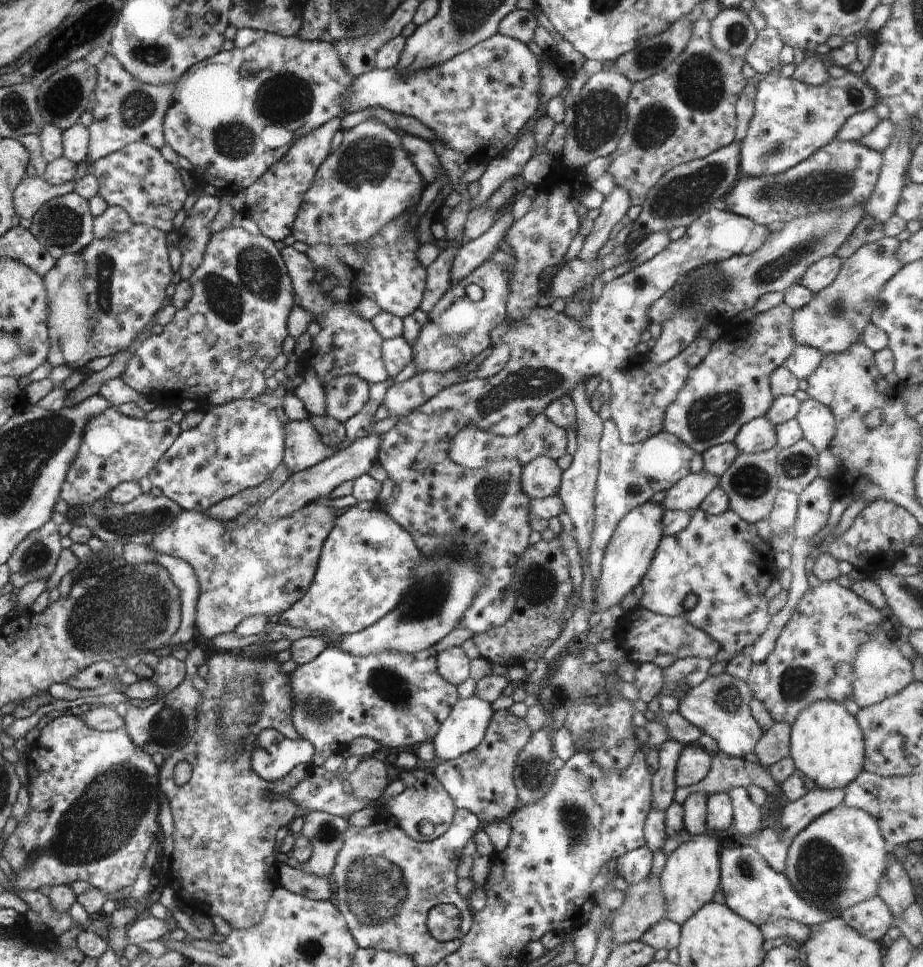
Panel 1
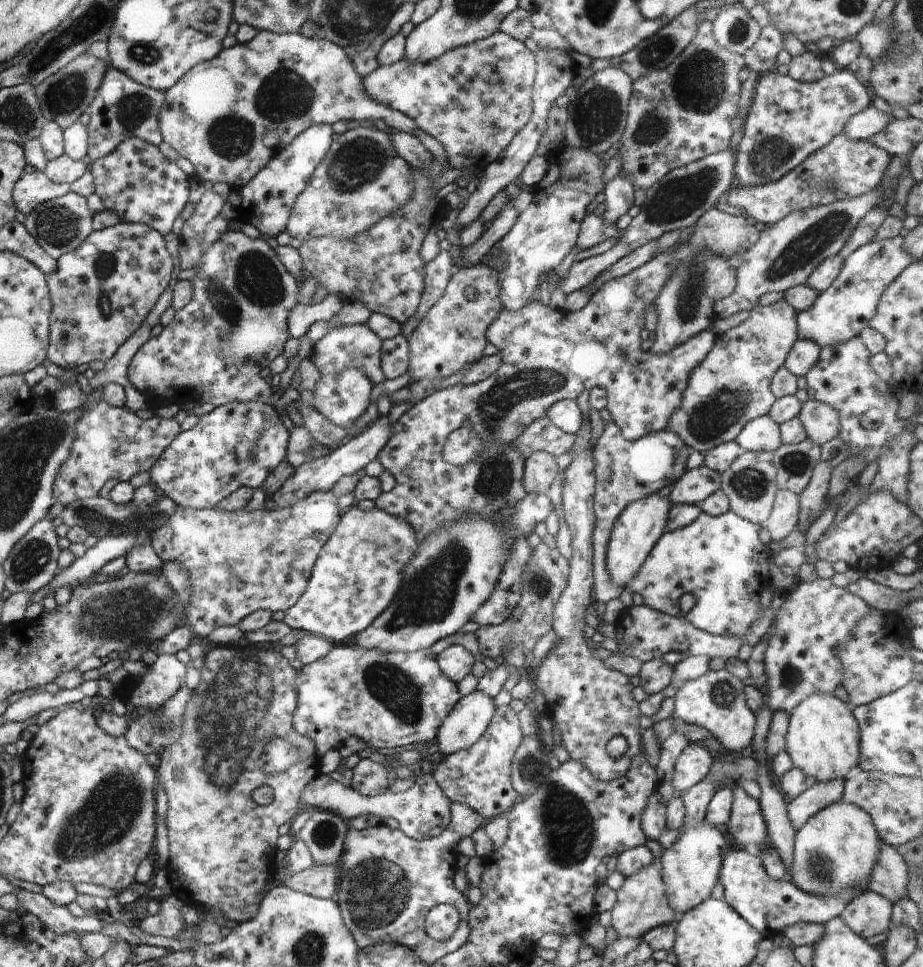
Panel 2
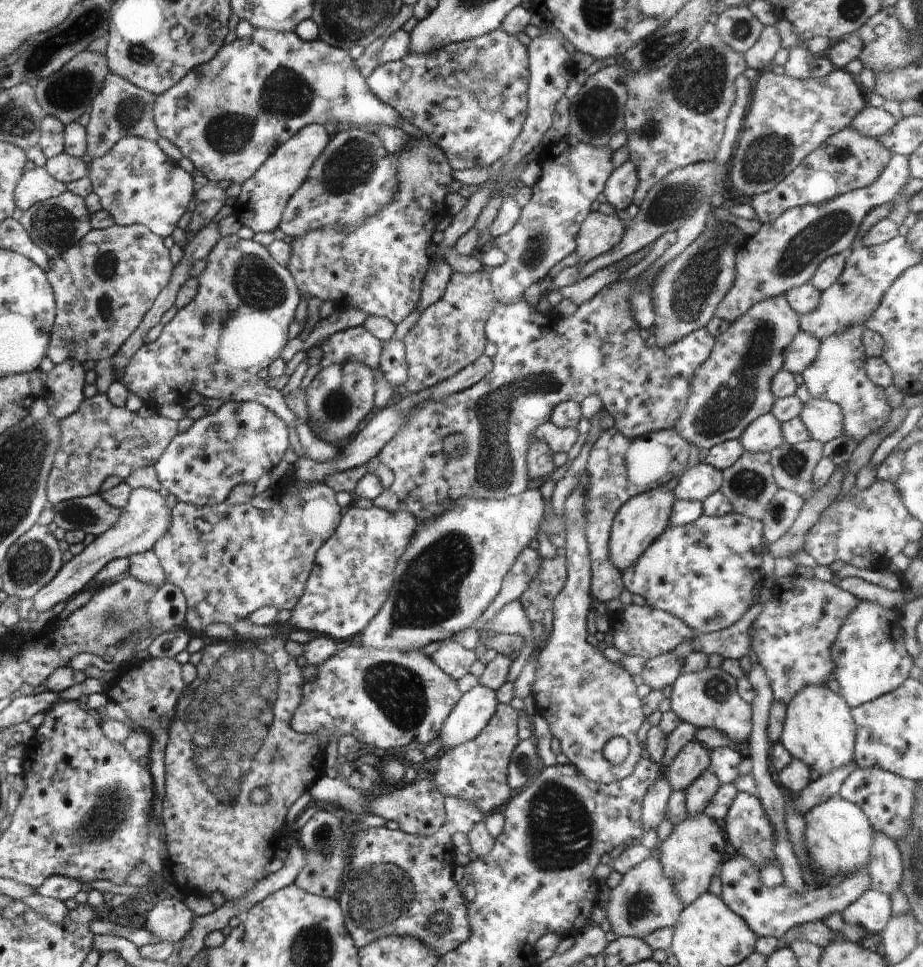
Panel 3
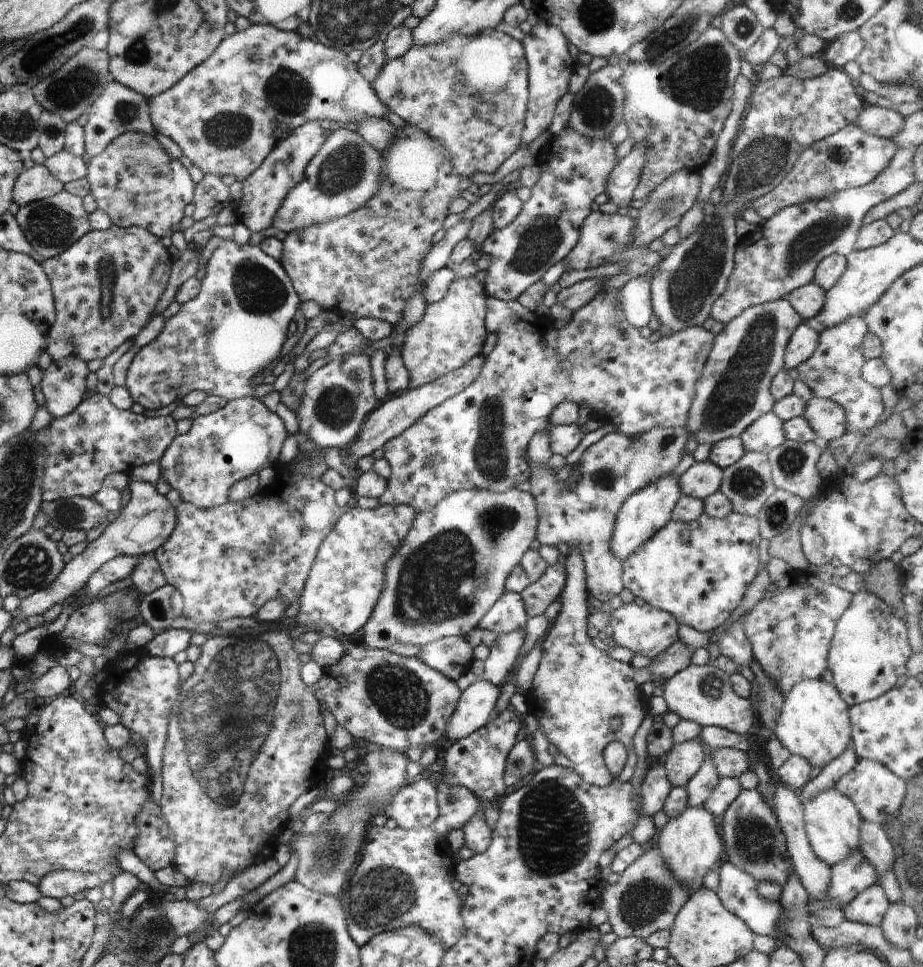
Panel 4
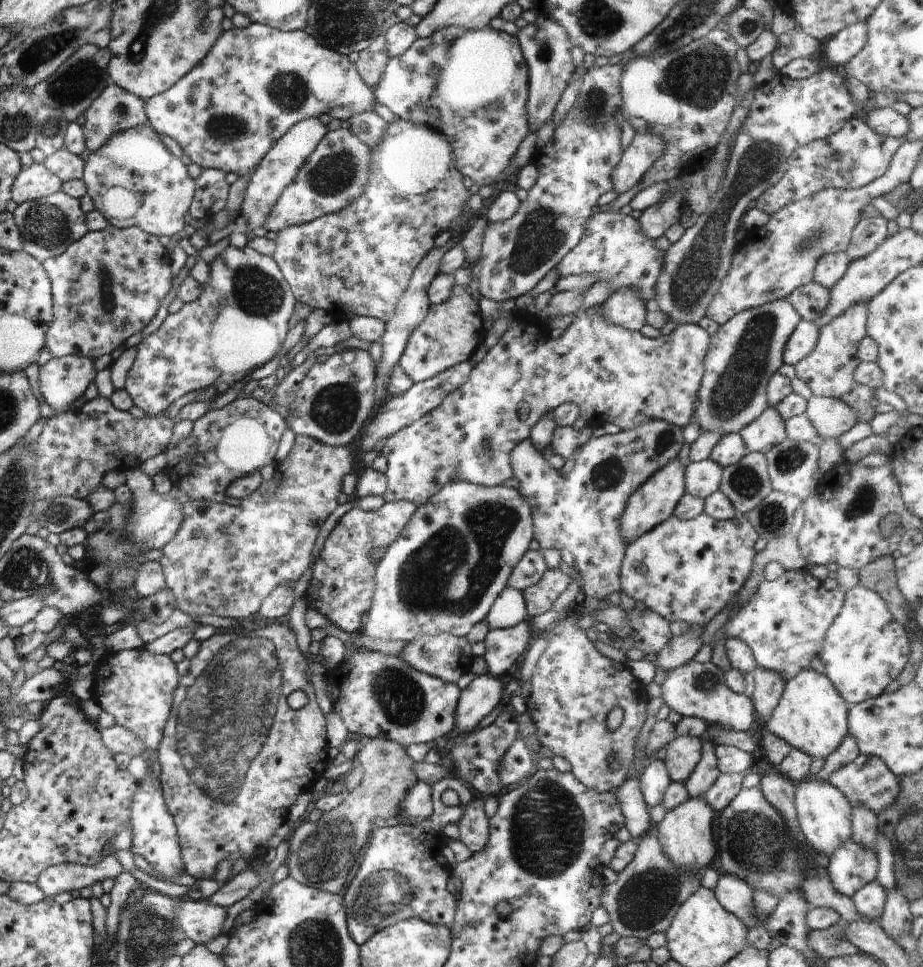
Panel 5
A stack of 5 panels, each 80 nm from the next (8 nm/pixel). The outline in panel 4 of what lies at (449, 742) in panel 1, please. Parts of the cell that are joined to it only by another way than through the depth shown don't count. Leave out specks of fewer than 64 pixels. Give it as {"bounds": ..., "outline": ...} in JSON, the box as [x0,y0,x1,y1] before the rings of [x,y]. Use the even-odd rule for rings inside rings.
{"bounds":[445,677,500,741],"outline":[[[480,677],[461,692],[460,701],[446,726],[445,736],[458,741],[482,729],[489,722],[500,695],[500,687]]]}

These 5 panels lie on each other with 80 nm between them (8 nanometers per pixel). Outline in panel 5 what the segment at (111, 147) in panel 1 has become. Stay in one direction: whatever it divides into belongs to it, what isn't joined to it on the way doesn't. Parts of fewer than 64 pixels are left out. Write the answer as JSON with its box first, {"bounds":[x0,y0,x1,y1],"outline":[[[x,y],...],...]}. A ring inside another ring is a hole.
{"bounds":[83,84,149,152],"outline":[[[110,84],[86,110],[83,134],[87,152],[101,149],[114,134],[140,124],[149,125],[144,100]]]}

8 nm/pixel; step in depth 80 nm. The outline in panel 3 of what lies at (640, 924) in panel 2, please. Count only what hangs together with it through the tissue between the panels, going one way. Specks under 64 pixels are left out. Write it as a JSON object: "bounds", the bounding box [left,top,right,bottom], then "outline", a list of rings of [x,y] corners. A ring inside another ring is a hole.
{"bounds":[603,856,683,939],"outline":[[[650,856],[636,864],[634,868],[630,868],[622,876],[620,884],[610,889],[603,909],[616,936],[644,939],[658,929],[673,928],[683,907],[674,894],[670,878],[664,875],[660,860]]]}

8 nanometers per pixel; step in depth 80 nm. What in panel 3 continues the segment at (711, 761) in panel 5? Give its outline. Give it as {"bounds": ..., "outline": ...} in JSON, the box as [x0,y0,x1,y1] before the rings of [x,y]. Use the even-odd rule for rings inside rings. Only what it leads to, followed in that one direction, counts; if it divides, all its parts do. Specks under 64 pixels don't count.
{"bounds":[685,768,720,815],"outline":[[[710,768],[702,772],[685,791],[688,815],[703,814],[708,802],[716,795],[720,786],[716,774]]]}

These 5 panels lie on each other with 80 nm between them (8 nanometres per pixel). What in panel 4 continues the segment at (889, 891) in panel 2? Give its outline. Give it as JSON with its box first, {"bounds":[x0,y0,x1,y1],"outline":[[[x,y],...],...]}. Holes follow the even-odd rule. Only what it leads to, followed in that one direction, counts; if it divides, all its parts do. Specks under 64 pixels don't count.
{"bounds":[860,819,894,875],"outline":[[[862,819],[860,826],[860,851],[874,868],[878,875],[888,872],[894,864],[894,848],[884,830],[876,822]]]}

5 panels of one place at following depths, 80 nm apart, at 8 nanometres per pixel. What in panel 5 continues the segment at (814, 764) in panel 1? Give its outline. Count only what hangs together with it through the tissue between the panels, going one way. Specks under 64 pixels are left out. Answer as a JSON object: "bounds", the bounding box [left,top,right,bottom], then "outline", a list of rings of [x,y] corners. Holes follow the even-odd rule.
{"bounds":[766,669,849,760],"outline":[[[807,669],[793,680],[786,681],[784,693],[772,717],[766,722],[766,731],[778,736],[795,750],[800,750],[814,759],[826,760],[849,734],[848,718],[846,702],[830,680],[813,669]]]}

